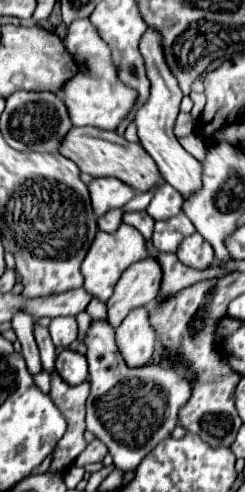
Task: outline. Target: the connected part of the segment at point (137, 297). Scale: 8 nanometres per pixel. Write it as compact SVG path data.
M151 255L143 261L137 261L135 265L129 265L129 269L115 285L115 293L107 301L109 325L119 327L119 323L127 317L131 309L149 305L159 295L161 275L161 265Z

